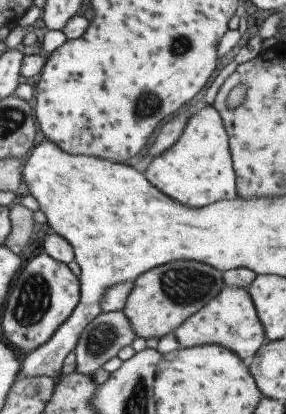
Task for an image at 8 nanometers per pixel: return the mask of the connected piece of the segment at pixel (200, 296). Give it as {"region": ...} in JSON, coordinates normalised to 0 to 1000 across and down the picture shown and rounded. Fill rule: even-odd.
{"region":[[[619,628],[538,645],[465,679],[469,693],[430,739],[430,761],[451,773],[472,804],[500,819],[559,816],[605,800],[671,756],[703,746],[752,717],[787,688],[776,657],[745,645],[661,628]],[[598,655],[598,664],[584,664]]]}

